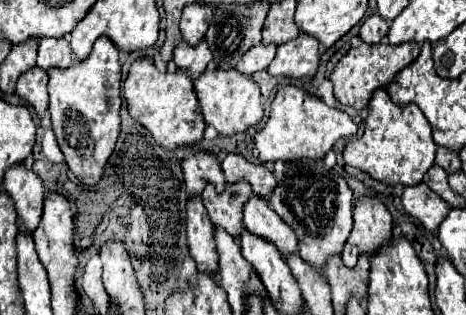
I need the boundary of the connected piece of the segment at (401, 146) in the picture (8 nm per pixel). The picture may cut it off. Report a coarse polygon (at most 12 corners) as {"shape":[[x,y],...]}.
{"shape":[[385,88],[343,160],[385,184],[413,186],[435,160],[417,104]]}

